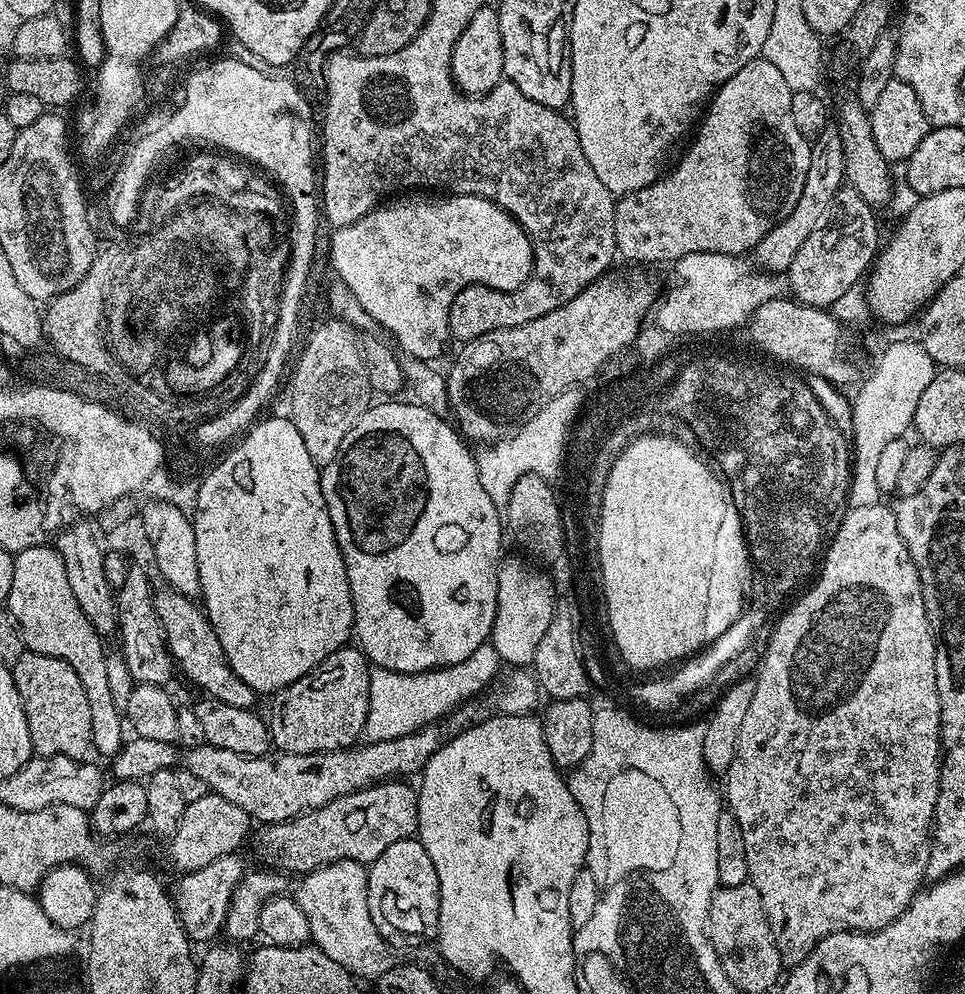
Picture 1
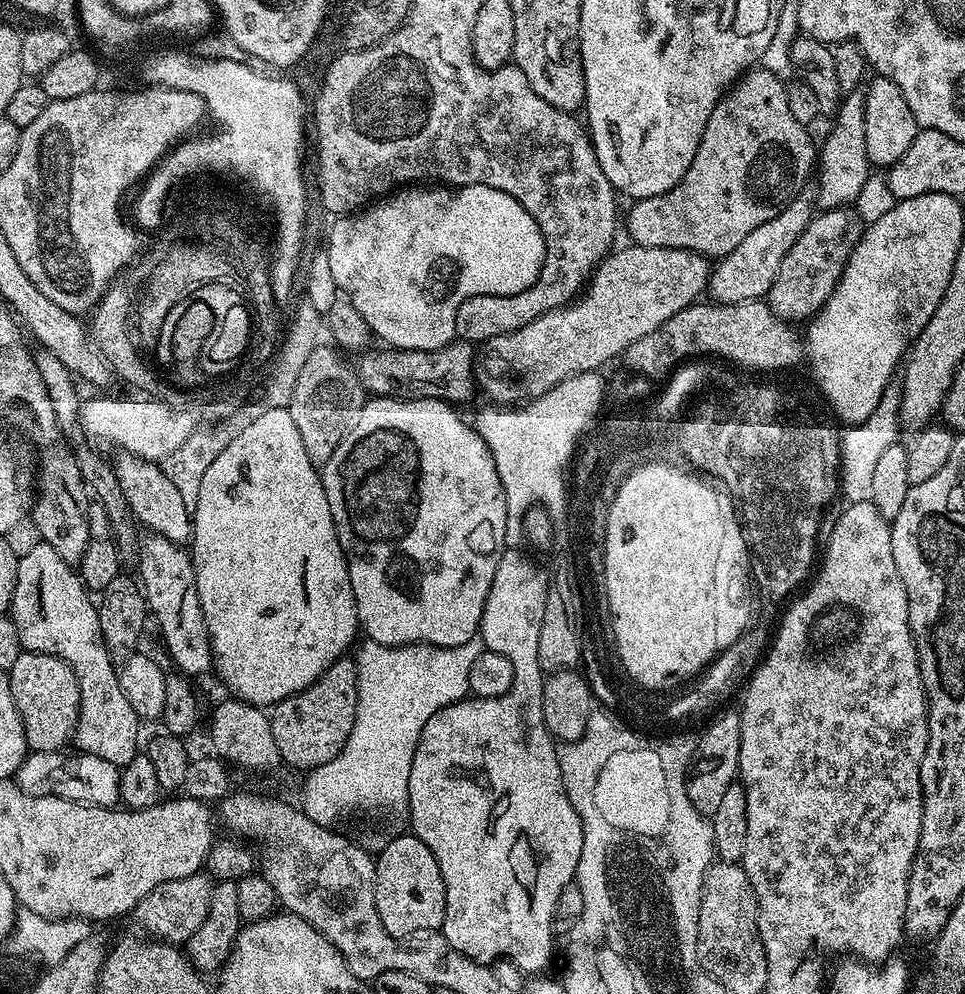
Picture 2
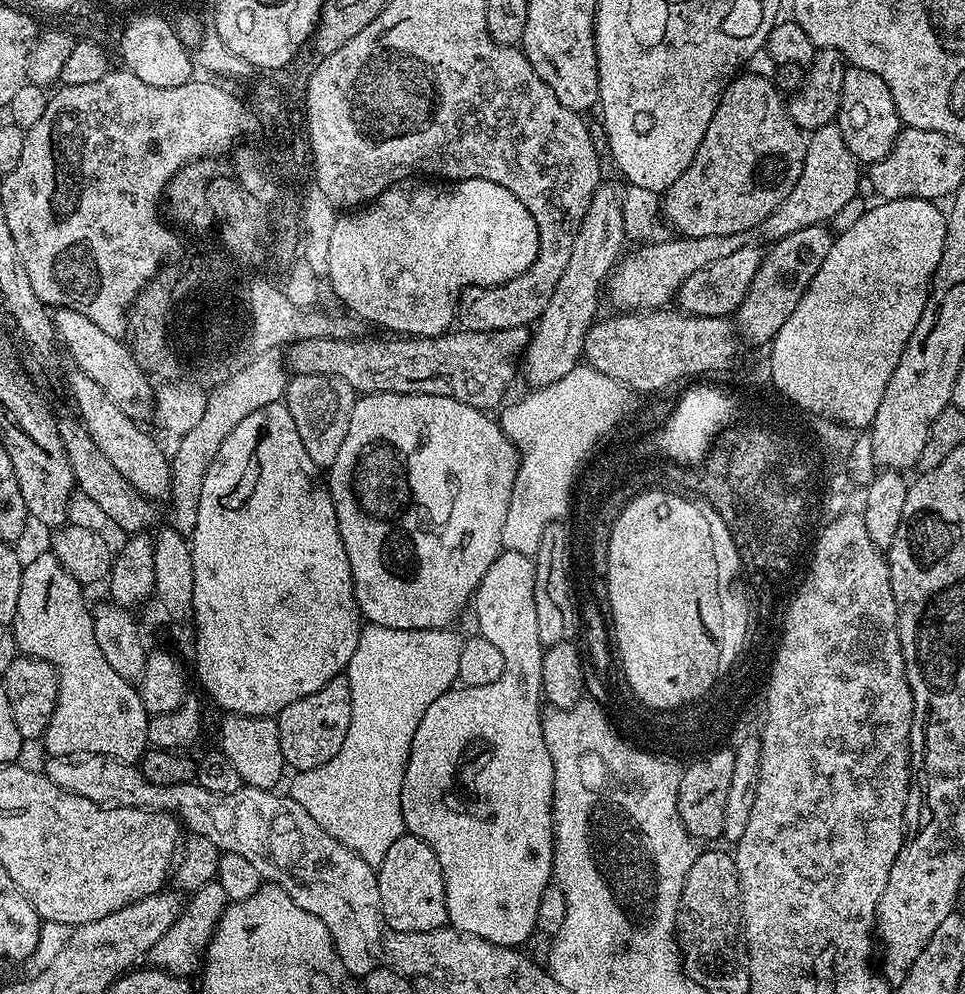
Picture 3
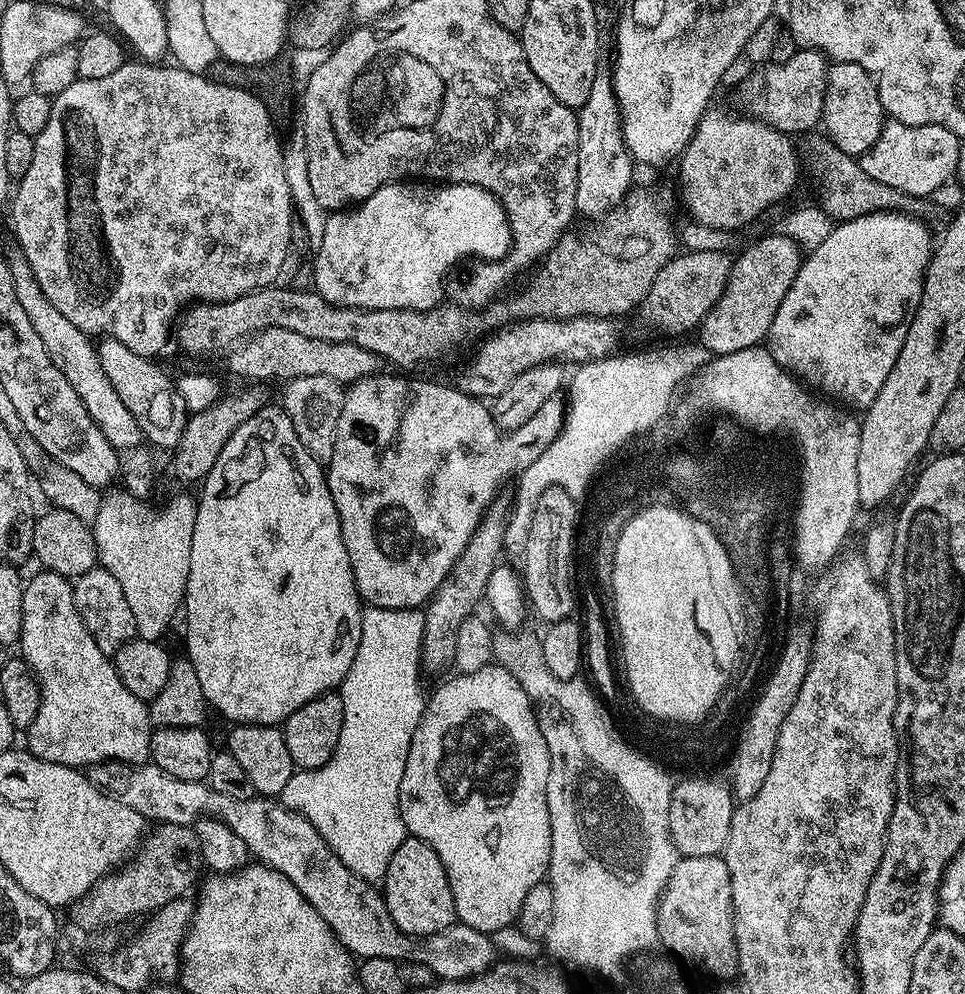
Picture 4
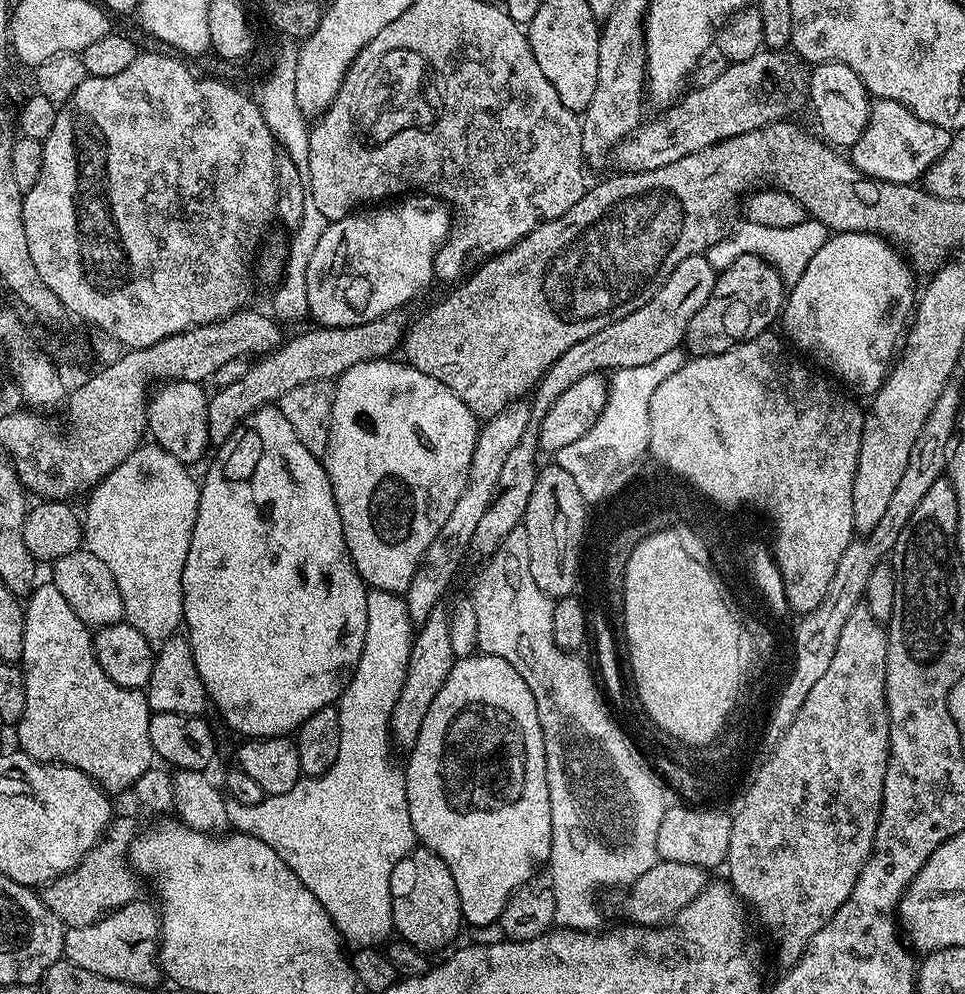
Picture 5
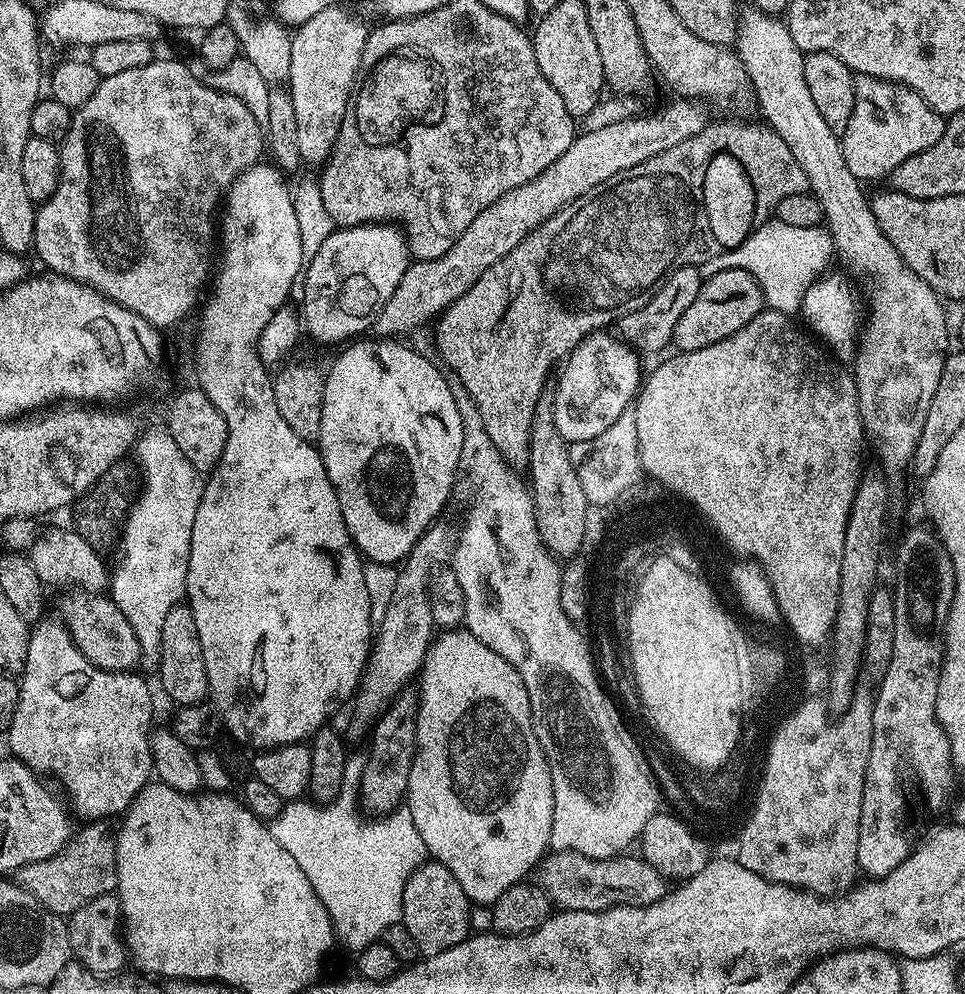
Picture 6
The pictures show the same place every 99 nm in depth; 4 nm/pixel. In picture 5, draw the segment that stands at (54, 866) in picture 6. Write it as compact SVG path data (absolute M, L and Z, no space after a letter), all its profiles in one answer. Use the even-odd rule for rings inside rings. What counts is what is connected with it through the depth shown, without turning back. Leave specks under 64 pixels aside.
M117 815L102 839L78 862L78 866L65 876L43 885L44 905L64 923L65 928L90 926L90 922L101 920L107 912L126 906L137 899L138 877L128 862L128 848L136 841L138 827L128 816Z

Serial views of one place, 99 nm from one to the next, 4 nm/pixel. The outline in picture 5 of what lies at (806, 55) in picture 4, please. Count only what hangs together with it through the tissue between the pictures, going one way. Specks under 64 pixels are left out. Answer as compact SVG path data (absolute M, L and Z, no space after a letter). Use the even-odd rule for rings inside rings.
M761 50L742 62L729 63L727 67L709 84L693 92L685 91L675 104L659 113L657 120L645 119L635 131L628 133L614 149L616 164L620 167L617 169L630 172L658 170L658 166L670 166L670 162L706 150L711 144L721 144L738 134L765 128L767 124L785 119L792 108L791 100L798 101L802 94L802 64L791 51Z

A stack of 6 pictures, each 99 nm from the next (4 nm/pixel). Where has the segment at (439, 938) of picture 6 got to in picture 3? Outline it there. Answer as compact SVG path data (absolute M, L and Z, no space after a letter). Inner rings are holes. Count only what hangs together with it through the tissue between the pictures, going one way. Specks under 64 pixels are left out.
M405 834L390 846L386 858L378 866L376 874L382 914L386 922L399 932L429 932L448 924L446 910L446 886L442 878L442 866L434 858L434 850L417 836Z

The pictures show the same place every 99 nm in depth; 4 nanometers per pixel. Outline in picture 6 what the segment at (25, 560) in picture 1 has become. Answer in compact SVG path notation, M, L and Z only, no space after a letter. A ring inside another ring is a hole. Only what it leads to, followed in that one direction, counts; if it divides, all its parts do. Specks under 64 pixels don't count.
M45 615L44 619L39 620L37 624L31 625L30 646L26 650L26 666L24 667L24 671L19 673L18 676L20 686L18 710L14 710L14 722L10 722L10 726L6 730L8 748L12 751L9 753L37 774L53 772L56 775L57 782L64 787L65 793L63 792L63 795L66 797L67 803L74 812L76 810L77 813L75 812L75 815L77 817L80 815L84 819L84 822L95 822L97 820L111 821L113 819L112 816L116 816L115 818L123 817L129 806L134 802L137 794L153 779L151 735L154 731L154 725L152 725L152 692L148 689L147 682L143 680L145 677L143 675L140 675L141 677L136 675L135 671L107 672L91 664L80 653L74 641L72 641L72 636L68 632L68 627L64 625L64 621L55 615Z

